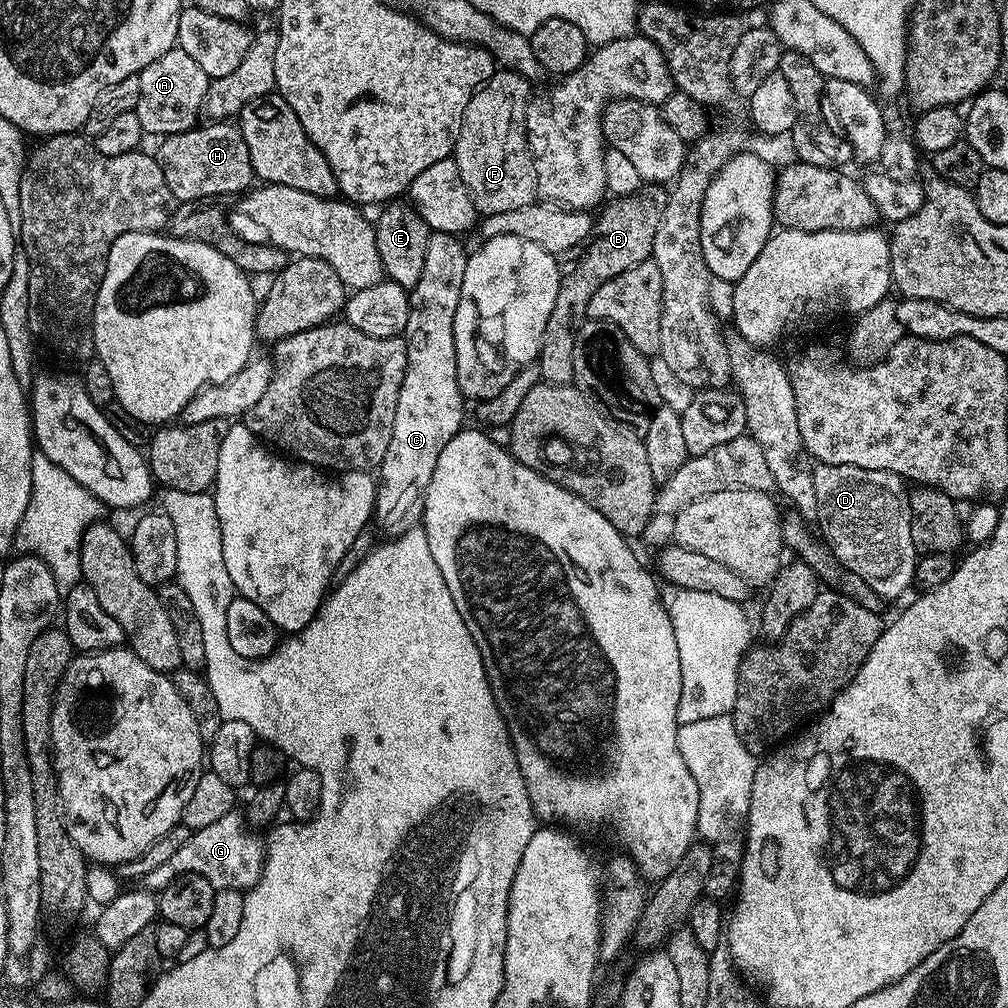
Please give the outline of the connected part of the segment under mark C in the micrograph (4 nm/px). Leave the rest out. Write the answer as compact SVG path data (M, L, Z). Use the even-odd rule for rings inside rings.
M432 232L429 235L422 278L418 278L418 282L410 289L408 321L402 333L408 347L408 365L402 378L402 390L398 394L398 406L394 410L394 430L390 434L390 446L386 446L386 454L378 469L376 508L372 511L372 520L374 528L376 524L377 533L392 531L395 533L405 523L403 520L407 518L408 511L415 504L417 507L430 478L434 478L434 466L438 466L438 458L442 458L446 442L457 436L466 424L464 421L466 397L458 386L458 362L454 350L454 314L458 310L462 294L462 278L466 274L469 253L464 252L463 248L456 244L456 240L457 237L450 232Z

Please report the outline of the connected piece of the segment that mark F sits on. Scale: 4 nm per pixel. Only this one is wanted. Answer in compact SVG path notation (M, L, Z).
M497 70L493 72L492 77L483 84L470 98L470 102L464 111L462 118L462 126L458 130L458 138L454 149L454 159L458 166L458 174L460 181L464 183L464 187L468 189L472 203L476 205L477 213L489 216L490 214L502 214L502 210L518 210L518 206L530 206L537 203L538 193L536 191L536 171L532 165L532 154L528 151L528 131L524 123L526 122L526 110L528 109L528 101L530 99L530 91L528 92L529 81L516 72L509 70Z

